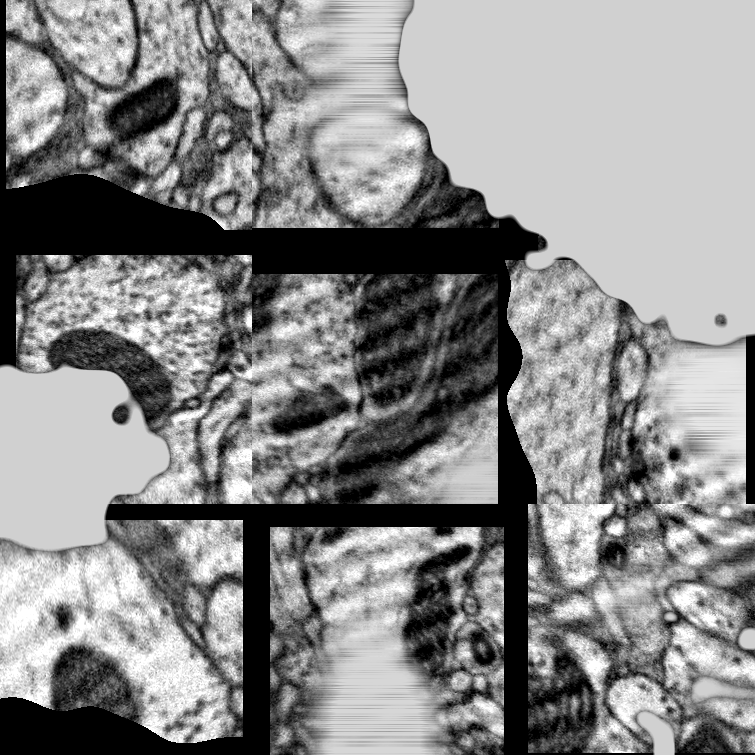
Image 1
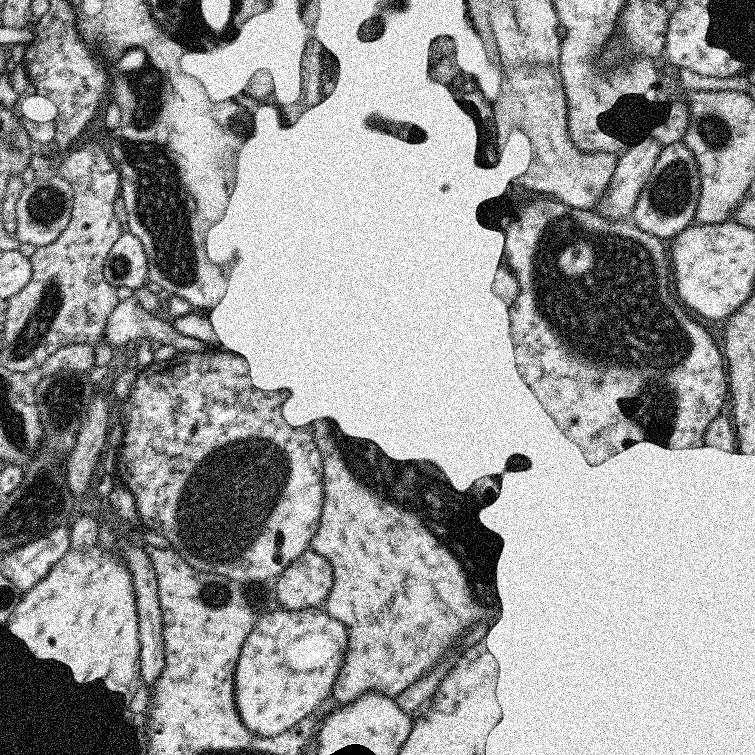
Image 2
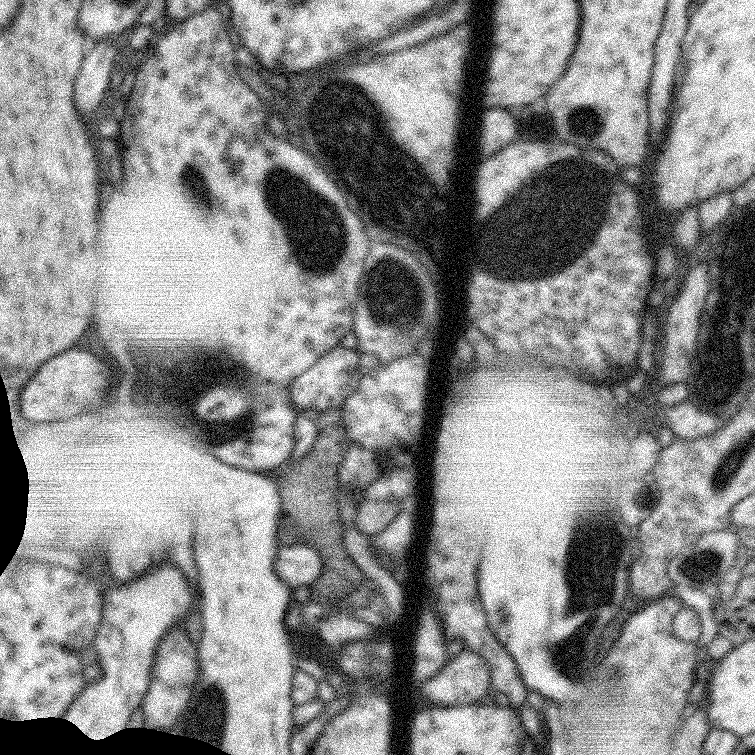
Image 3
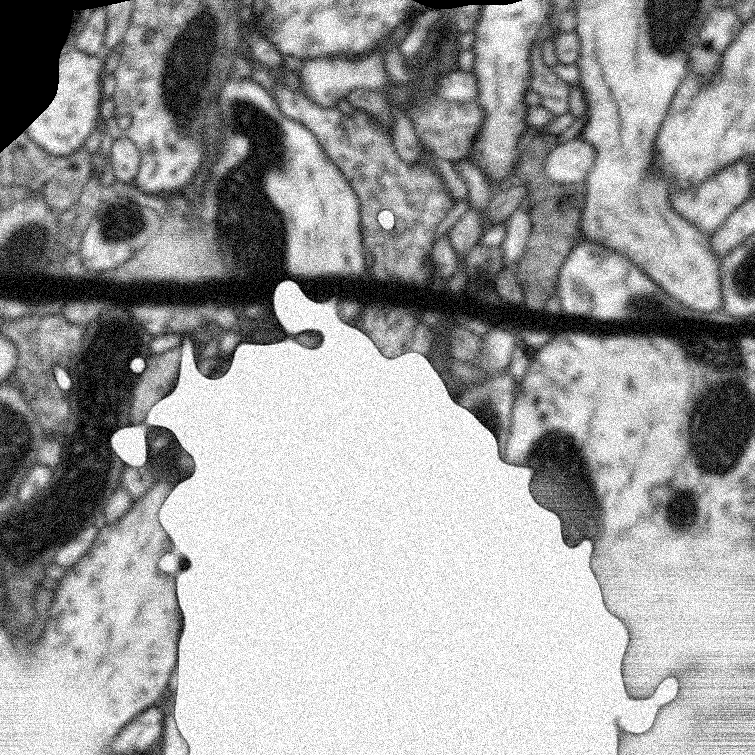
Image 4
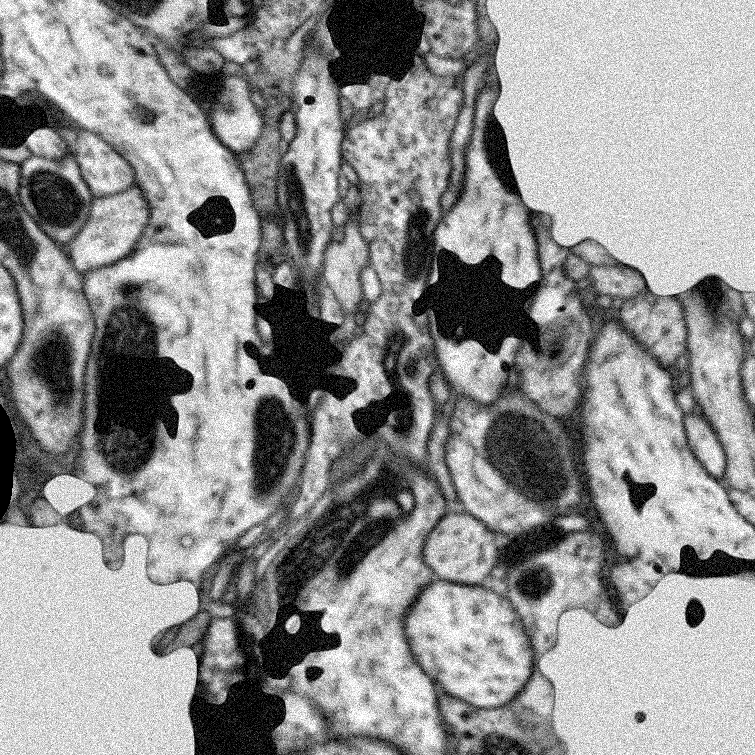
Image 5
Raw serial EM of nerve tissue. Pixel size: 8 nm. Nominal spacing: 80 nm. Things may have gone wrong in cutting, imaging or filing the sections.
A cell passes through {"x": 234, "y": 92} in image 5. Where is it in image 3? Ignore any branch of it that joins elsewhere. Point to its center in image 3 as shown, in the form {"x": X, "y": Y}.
{"x": 296, "y": 564}

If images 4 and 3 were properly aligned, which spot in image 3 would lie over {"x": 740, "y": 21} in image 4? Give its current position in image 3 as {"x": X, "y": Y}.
{"x": 142, "y": 713}

